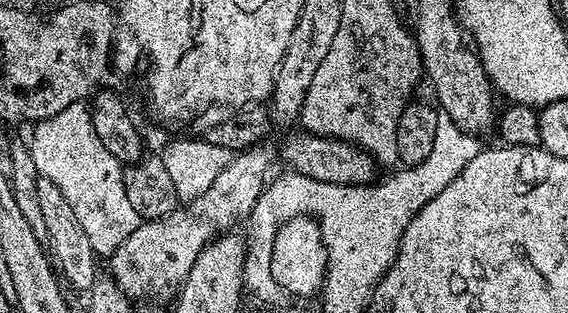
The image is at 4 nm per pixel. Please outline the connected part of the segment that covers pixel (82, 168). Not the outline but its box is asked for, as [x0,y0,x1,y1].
[29,103,143,257]

